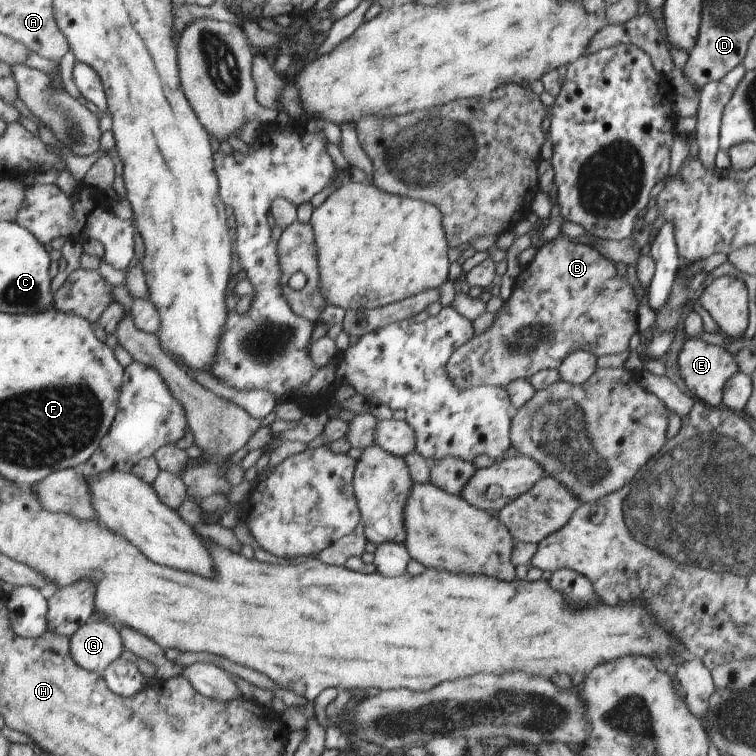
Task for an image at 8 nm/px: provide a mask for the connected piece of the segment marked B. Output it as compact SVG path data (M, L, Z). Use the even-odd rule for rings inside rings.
M563 234L543 243L535 255L520 269L512 284L512 291L503 306L496 312L492 326L481 335L457 348L447 362L447 374L460 390L491 385L503 387L517 379L528 379L537 371L556 369L560 362L576 350L590 352L596 358L614 355L627 348L629 338L637 328L637 296L627 279L619 276L619 288L613 288L617 280L615 264L591 246L572 242Z

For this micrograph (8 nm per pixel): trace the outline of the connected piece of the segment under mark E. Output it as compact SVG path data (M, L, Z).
M699 338L686 339L678 353L677 364L680 377L683 379L687 390L695 398L699 398L701 402L708 402L711 406L717 406L721 403L723 388L727 384L728 378L737 372L734 358L726 349L708 344Z

